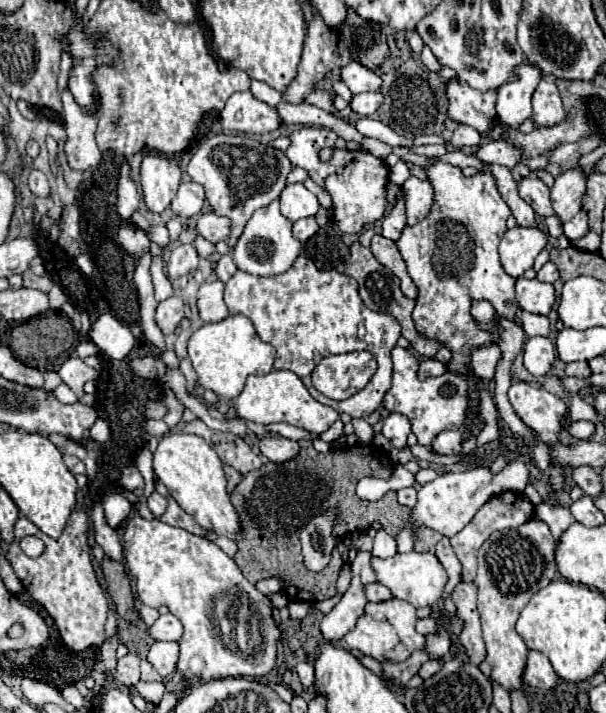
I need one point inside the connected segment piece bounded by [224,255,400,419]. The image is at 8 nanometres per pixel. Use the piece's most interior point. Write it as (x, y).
(307, 314)

